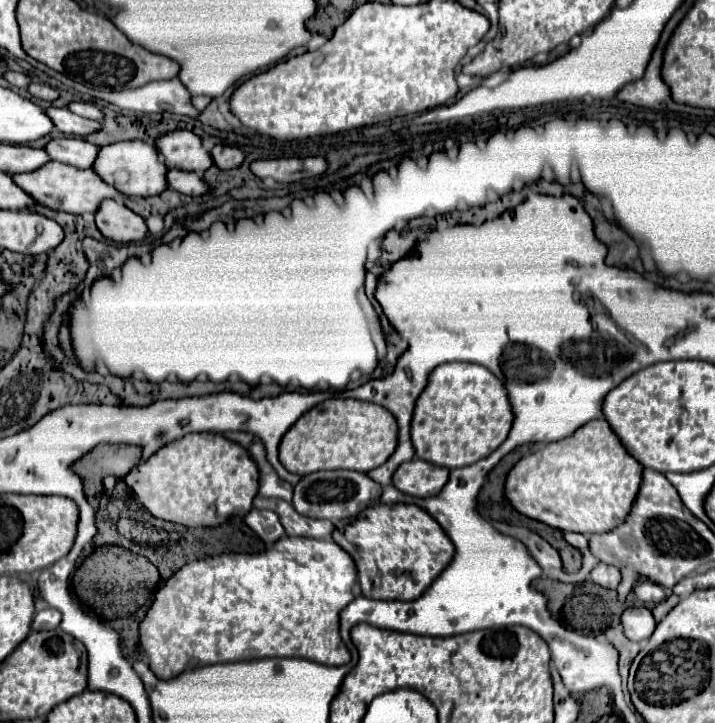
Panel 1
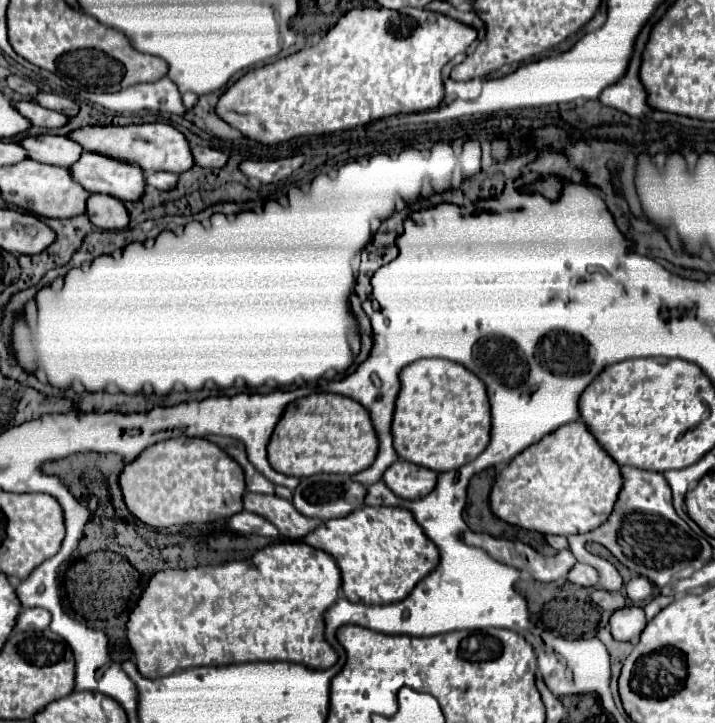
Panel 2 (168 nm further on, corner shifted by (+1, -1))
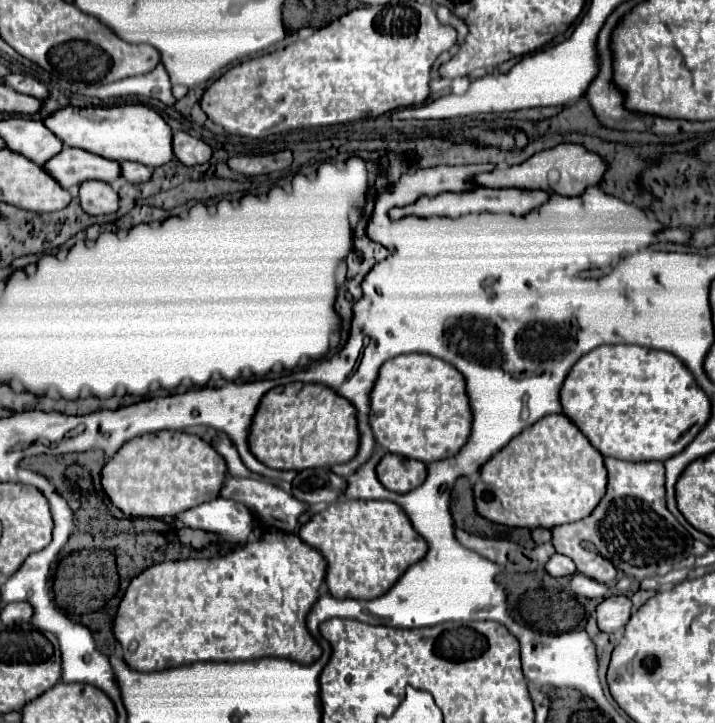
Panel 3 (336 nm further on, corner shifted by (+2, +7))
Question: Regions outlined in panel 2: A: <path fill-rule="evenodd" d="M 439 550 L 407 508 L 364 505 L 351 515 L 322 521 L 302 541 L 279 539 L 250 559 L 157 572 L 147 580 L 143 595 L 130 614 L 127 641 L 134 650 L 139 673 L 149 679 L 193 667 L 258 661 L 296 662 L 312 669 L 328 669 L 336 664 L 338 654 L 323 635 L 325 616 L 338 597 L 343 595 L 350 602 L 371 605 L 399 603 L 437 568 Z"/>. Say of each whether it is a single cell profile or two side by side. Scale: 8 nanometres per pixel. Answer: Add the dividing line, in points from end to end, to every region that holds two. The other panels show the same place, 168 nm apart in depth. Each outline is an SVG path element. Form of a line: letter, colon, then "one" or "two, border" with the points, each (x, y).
A: two, border (302, 541), (326, 551), (331, 556), (340, 569), (340, 592), (342, 594)

